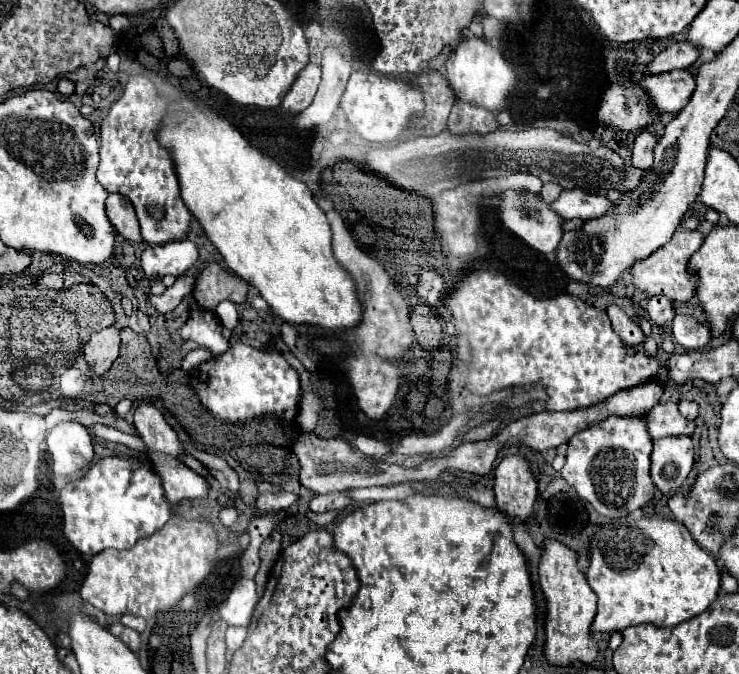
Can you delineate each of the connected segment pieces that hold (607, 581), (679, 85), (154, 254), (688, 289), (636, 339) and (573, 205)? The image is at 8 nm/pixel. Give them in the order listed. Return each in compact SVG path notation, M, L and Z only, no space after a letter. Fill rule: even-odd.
M626 515L626 517L620 517L620 519L614 519L612 525L604 525L596 531L596 535L592 537L592 557L590 557L590 569L586 573L586 579L592 587L592 591L596 593L598 597L598 613L594 617L594 623L592 623L592 633L614 633L614 631L622 631L626 627L632 627L632 625L642 625L642 623L652 623L656 627L674 627L682 621L688 621L696 615L700 615L702 611L708 609L708 605L718 597L718 591L720 591L720 581L722 581L722 571L720 567L716 565L716 559L712 553L704 551L690 535L690 531L678 523L678 521L672 521L672 519L662 519L662 517L640 517L640 519L634 519L632 515Z
M682 69L662 75L646 75L636 85L654 103L658 113L678 113L690 101L696 81L688 69Z
M184 239L184 241L164 243L164 245L152 245L144 249L140 263L146 277L156 281L162 279L164 275L174 275L174 277L184 275L194 265L196 259L198 259L196 245Z
M678 229L674 233L674 237L666 245L662 245L650 257L646 257L642 261L636 261L630 267L634 289L640 291L640 293L644 293L644 295L648 295L648 297L666 295L674 303L690 300L694 297L694 281L690 277L686 277L686 263L688 263L690 255L694 251L698 251L698 247L702 245L702 241L704 241L704 235L700 235L698 231L680 231Z
M610 305L606 313L608 313L610 321L612 321L612 329L618 333L618 337L620 337L626 345L636 347L636 345L640 345L640 343L644 341L642 329L640 329L620 307Z
M582 189L562 191L560 197L552 203L552 207L564 217L564 219L596 219L602 217L606 211L612 209L612 201L602 195L592 195Z

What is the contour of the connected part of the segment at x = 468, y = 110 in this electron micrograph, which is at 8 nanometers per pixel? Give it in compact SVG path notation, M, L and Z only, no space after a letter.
M454 103L452 113L448 117L448 129L452 133L490 133L498 129L500 123L484 109L468 105L468 103Z

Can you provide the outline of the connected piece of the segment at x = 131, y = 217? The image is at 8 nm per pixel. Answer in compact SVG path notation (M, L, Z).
M110 193L108 195L108 199L106 199L106 213L108 213L108 219L114 225L114 229L124 239L128 239L132 243L142 241L142 237L140 237L140 225L138 225L134 207L120 193Z

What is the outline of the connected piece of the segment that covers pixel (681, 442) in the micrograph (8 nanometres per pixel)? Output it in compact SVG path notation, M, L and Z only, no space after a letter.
M664 437L654 441L650 475L660 493L672 495L680 489L694 465L694 447L690 437Z

